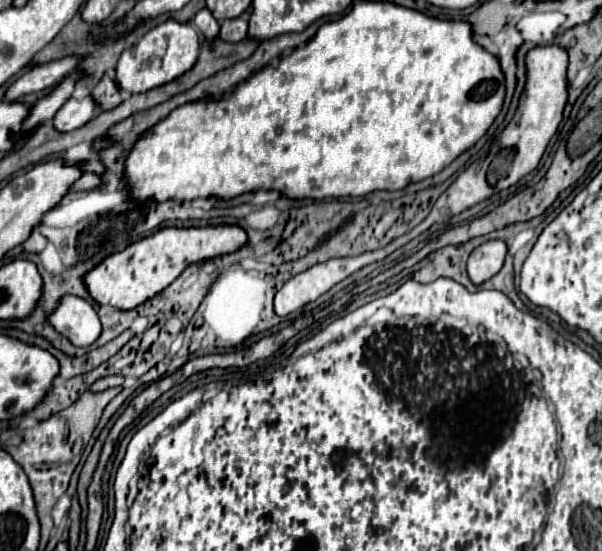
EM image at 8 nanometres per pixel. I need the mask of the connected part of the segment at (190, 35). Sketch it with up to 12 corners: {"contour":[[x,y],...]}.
{"contour":[[166,20],[122,52],[118,86],[140,94],[188,72],[194,26]]}

